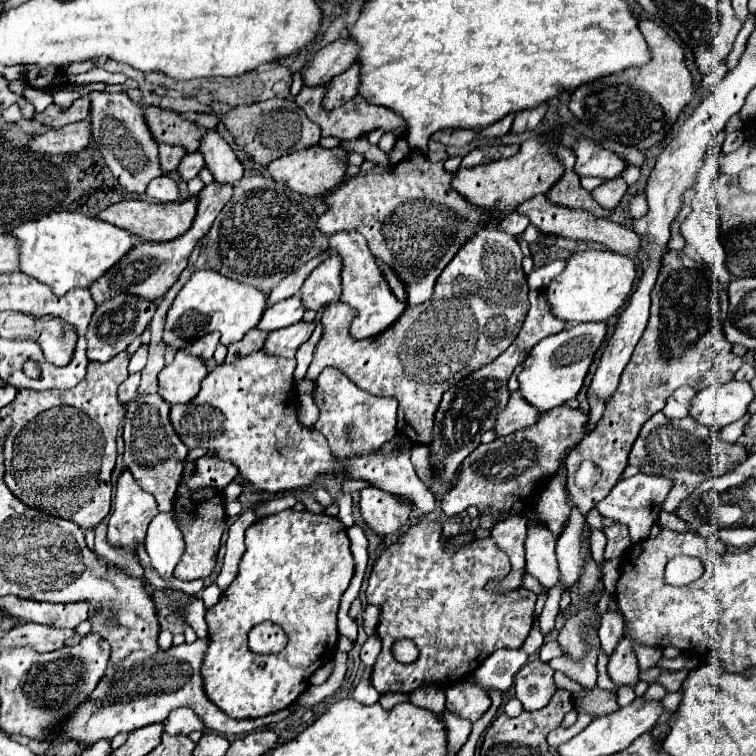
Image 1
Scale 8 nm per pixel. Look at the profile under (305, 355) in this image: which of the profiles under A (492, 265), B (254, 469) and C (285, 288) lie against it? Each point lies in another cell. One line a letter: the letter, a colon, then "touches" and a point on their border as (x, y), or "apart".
A: touches (315, 346)
B: touches (294, 370)
C: apart

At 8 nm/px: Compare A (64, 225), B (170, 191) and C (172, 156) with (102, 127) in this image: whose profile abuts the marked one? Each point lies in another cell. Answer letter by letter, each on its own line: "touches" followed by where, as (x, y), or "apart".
A: apart
B: touches (150, 181)
C: touches (158, 160)

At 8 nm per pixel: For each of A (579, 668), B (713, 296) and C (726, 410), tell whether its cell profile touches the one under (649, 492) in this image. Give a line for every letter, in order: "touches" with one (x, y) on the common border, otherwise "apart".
A: apart
B: touches (609, 492)
C: apart

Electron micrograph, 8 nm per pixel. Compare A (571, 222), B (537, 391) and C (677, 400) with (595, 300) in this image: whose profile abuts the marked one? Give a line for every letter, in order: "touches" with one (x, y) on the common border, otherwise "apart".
A: touches (621, 253)
B: touches (587, 322)
C: apart

